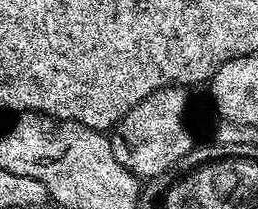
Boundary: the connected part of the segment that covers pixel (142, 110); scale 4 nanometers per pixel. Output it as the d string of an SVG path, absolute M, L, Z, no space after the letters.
M162 87L155 91L145 101L133 105L129 113L110 132L113 157L125 165L132 173L146 181L158 174L165 173L176 164L181 157L192 151L197 140L191 136L191 127L187 124L187 94L184 88Z

